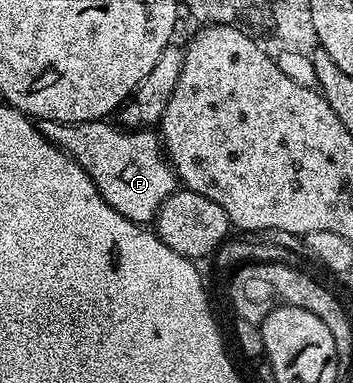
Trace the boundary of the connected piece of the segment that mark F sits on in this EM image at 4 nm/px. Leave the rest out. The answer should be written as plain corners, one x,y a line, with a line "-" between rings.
107,119
87,120
77,124
60,124
57,120
41,120
38,127
40,133
47,140
61,148
94,182
98,194
102,194
104,201
118,214
122,214
127,220
133,220
135,224
148,226
155,221
158,210
170,198
172,192
177,191
178,181
175,171
168,163
167,156
164,155
162,141
155,131
152,130
125,130

